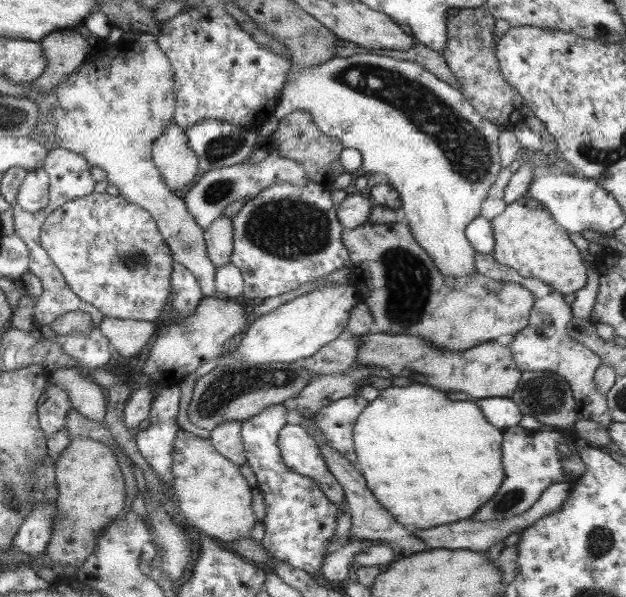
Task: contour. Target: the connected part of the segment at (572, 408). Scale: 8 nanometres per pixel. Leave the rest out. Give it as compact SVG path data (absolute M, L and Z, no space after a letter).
M553 371L521 372L517 389L509 397L520 410L521 415L530 415L540 424L558 427L570 427L577 419L576 402L570 392L570 386Z

